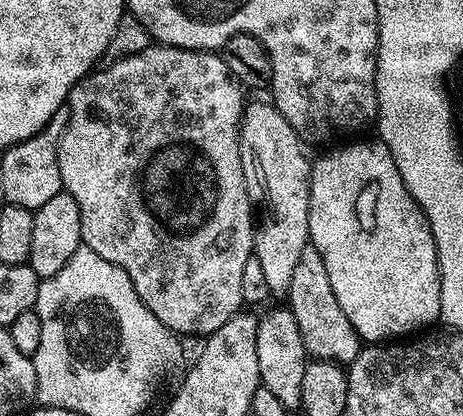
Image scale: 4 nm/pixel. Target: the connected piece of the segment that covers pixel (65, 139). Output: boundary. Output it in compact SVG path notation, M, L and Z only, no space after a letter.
M151 46L143 50L143 54L131 54L131 58L123 58L100 70L94 70L79 80L69 92L69 121L59 142L59 176L63 191L71 194L71 198L75 198L75 206L79 206L81 243L95 250L101 258L107 258L109 262L115 262L127 270L147 310L151 310L151 314L155 314L163 326L182 337L193 335L201 338L219 330L223 322L227 322L243 308L243 262L247 262L247 258L255 252L255 220L253 224L249 188L245 185L245 164L241 161L243 117L247 109L244 94L243 86L231 74L224 55L213 50L168 46Z

